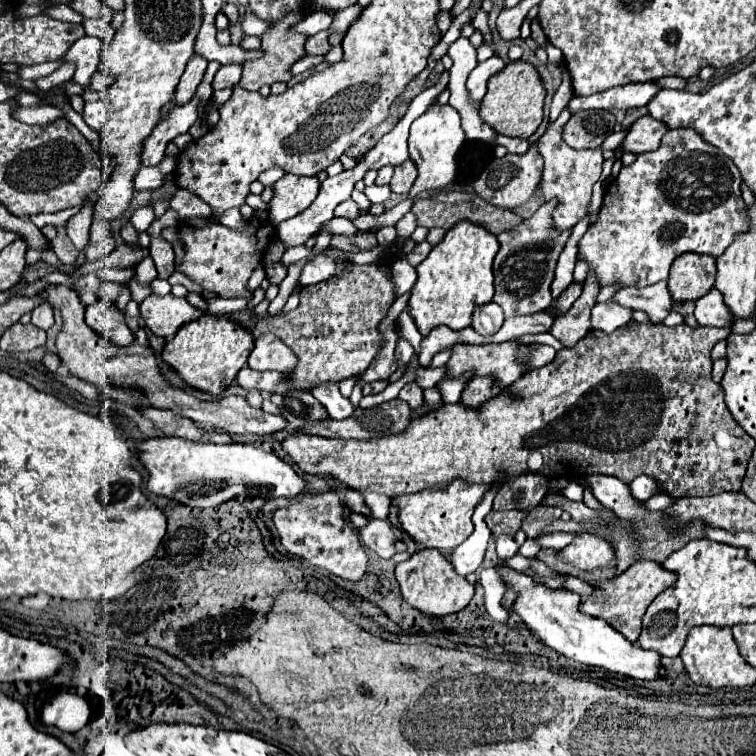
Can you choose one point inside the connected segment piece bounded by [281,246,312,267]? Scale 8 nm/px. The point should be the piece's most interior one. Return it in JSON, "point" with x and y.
{"point":[292,255]}

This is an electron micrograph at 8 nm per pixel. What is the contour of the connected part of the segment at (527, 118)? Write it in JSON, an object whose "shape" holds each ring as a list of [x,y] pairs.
{"shape":[[[517,60],[509,62],[499,74],[495,74],[495,78],[491,78],[487,94],[479,106],[479,116],[499,134],[529,138],[543,120],[543,100],[545,100],[545,90],[535,66]]]}

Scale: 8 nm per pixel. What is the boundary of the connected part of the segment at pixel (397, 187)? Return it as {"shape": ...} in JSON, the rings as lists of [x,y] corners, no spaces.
{"shape":[[[407,160],[403,162],[401,166],[395,166],[395,174],[393,174],[393,180],[391,180],[391,190],[395,194],[409,194],[413,182],[417,178],[417,170],[415,170],[415,162]]]}

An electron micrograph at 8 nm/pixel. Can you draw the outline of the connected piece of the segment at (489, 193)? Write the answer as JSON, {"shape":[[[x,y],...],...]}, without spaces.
{"shape":[[[533,142],[525,154],[505,154],[503,158],[495,158],[493,162],[489,162],[485,170],[473,180],[473,188],[481,198],[485,198],[493,206],[513,210],[525,204],[535,194],[541,182],[541,172],[543,172],[543,156],[539,154],[537,142]]]}

